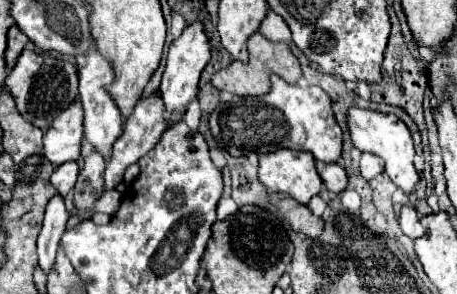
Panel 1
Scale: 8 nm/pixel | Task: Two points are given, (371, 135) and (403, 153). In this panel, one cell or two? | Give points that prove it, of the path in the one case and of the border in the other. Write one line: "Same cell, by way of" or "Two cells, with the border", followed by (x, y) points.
Same cell, by way of (390, 138)

